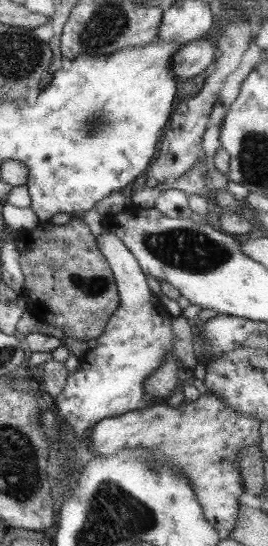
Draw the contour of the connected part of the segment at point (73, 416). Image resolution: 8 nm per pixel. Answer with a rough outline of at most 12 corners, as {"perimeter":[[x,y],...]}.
{"perimeter":[[109,228],[120,307],[53,401],[73,439],[137,409],[173,317]]}

